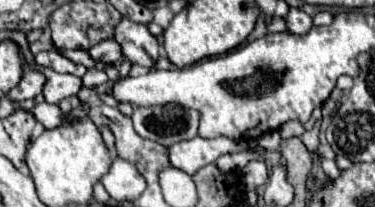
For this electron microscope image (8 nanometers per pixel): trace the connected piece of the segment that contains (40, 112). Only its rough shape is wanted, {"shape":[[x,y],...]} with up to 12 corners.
{"shape":[[40,102],[30,112],[46,130],[66,124],[60,106]]}

